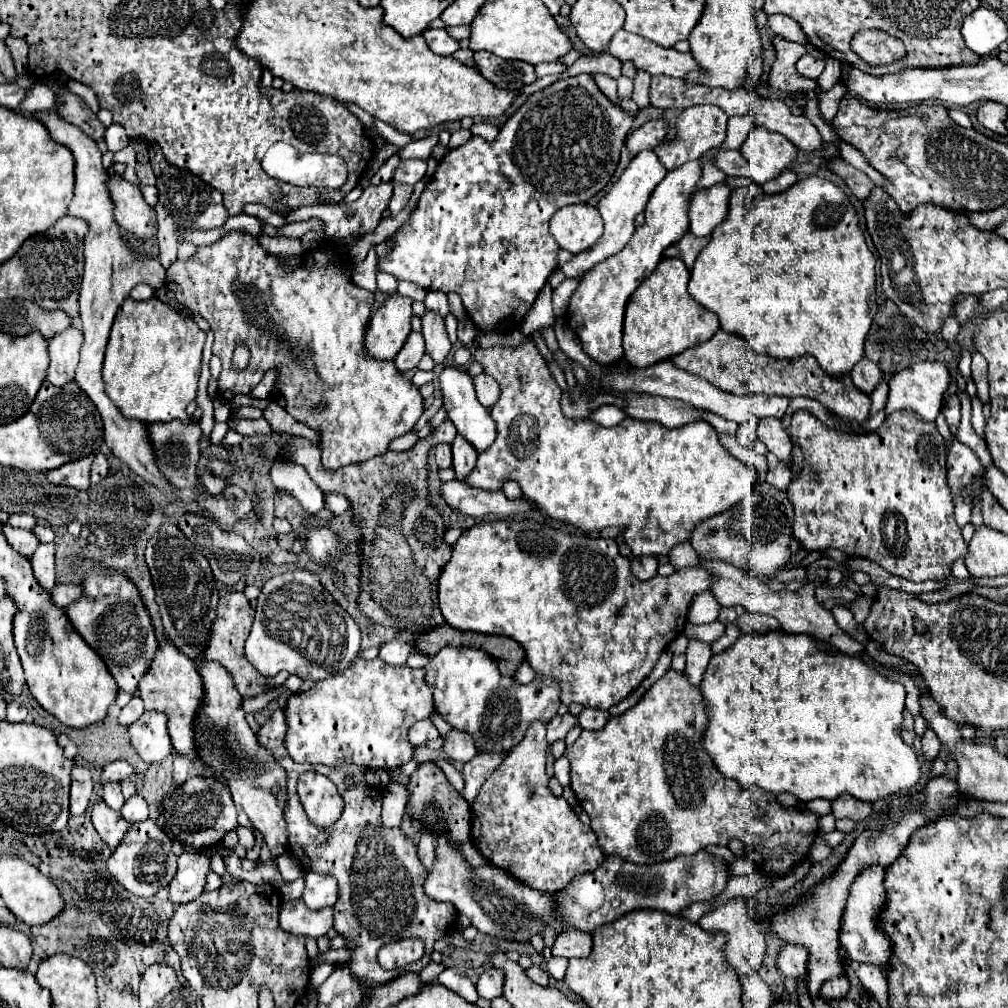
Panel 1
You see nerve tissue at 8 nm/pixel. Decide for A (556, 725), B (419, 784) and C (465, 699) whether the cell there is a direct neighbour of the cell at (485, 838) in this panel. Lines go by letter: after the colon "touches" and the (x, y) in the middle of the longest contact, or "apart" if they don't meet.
A: touches (545, 735)
B: touches (470, 821)
C: touches (525, 733)

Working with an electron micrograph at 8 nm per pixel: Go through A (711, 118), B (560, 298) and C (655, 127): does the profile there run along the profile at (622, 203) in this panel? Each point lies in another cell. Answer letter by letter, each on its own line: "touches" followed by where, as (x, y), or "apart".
A: touches (660, 161)
B: touches (573, 278)
C: touches (644, 149)

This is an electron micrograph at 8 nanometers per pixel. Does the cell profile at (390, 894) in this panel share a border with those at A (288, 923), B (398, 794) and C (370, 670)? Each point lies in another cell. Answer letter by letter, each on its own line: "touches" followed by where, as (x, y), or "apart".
A: touches (332, 916)
B: touches (380, 815)
C: touches (306, 762)

